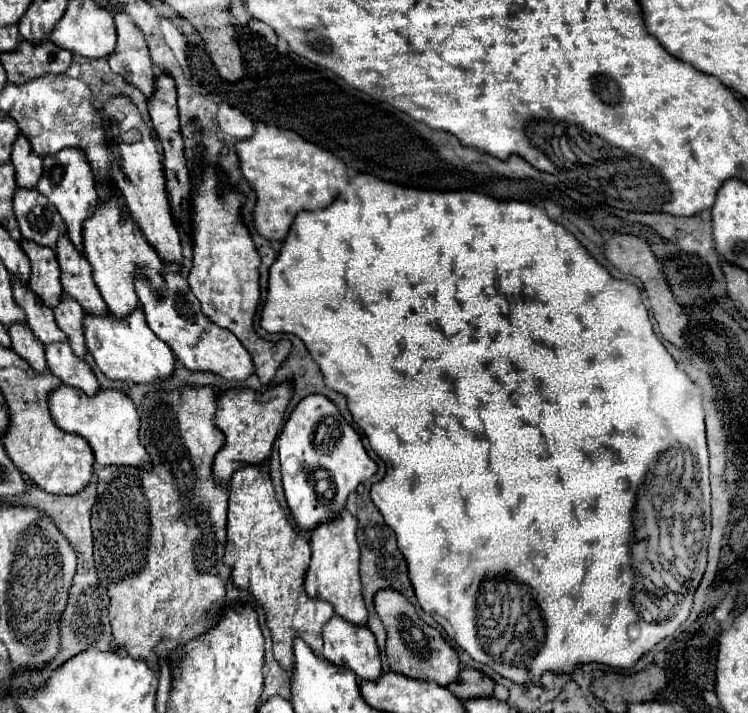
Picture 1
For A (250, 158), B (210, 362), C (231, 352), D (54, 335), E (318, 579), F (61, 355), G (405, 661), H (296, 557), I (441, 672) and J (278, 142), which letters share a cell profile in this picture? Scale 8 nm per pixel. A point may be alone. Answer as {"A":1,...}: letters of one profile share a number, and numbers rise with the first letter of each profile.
{"A":1,"B":2,"C":2,"D":3,"E":4,"F":5,"G":6,"H":7,"I":6,"J":1}

